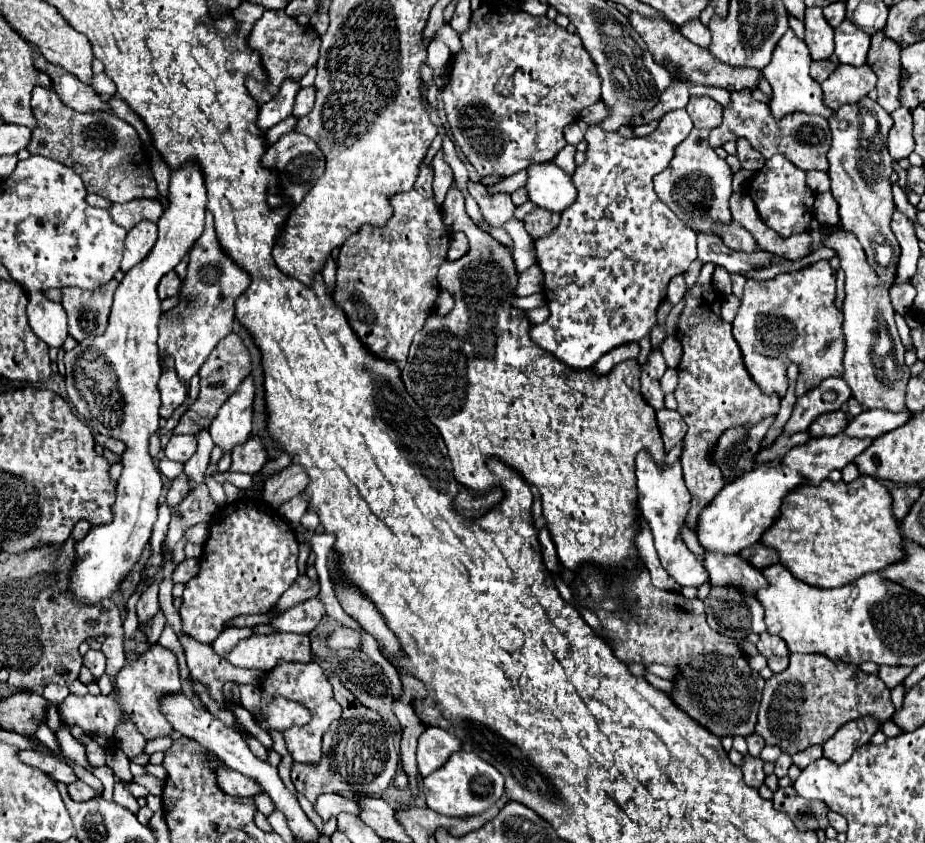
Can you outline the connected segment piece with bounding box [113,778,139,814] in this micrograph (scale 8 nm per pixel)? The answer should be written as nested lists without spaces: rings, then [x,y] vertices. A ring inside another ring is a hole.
[[[115,780],[115,790],[113,790],[113,800],[117,802],[117,804],[121,804],[121,806],[125,806],[127,810],[131,810],[133,814],[137,814],[137,810],[139,810],[139,804],[137,804],[137,800],[135,800],[135,796],[127,790],[127,786],[125,786],[125,782],[123,780]]]

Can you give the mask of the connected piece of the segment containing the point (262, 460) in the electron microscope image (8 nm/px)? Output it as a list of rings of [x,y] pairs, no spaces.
[[[249,436],[243,446],[235,446],[231,456],[233,462],[229,466],[229,472],[247,472],[251,476],[261,474],[263,466],[269,462],[269,456],[259,436]]]

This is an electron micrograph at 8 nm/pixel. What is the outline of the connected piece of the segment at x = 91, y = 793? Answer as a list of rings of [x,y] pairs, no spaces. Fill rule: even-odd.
[[[77,780],[77,782],[69,784],[69,786],[67,786],[67,790],[69,790],[69,796],[71,796],[73,800],[77,800],[77,802],[81,802],[81,800],[91,800],[91,798],[95,798],[95,796],[99,796],[99,794],[101,794],[101,792],[93,790],[91,786],[87,786],[87,784],[85,784],[85,782],[81,782],[81,780]]]

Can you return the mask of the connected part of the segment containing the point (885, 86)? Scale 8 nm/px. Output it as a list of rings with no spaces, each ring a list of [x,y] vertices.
[[[871,36],[871,48],[867,56],[867,64],[877,74],[877,104],[885,108],[889,114],[899,108],[899,80],[901,80],[901,46],[887,38]]]

